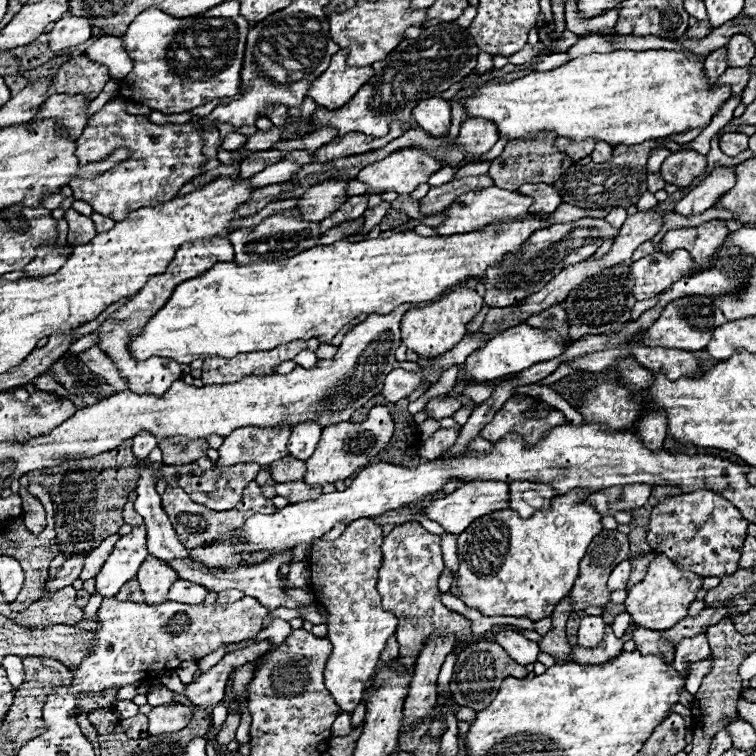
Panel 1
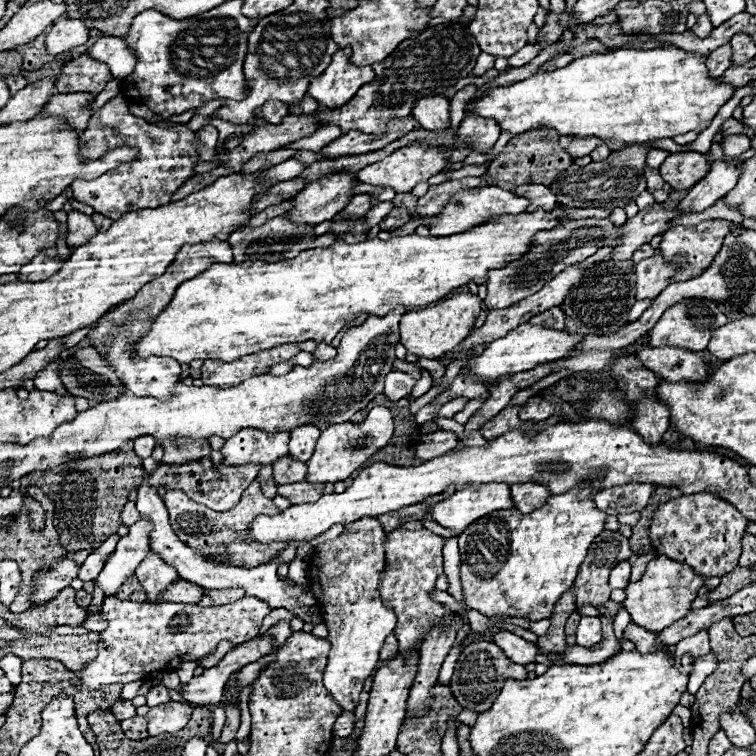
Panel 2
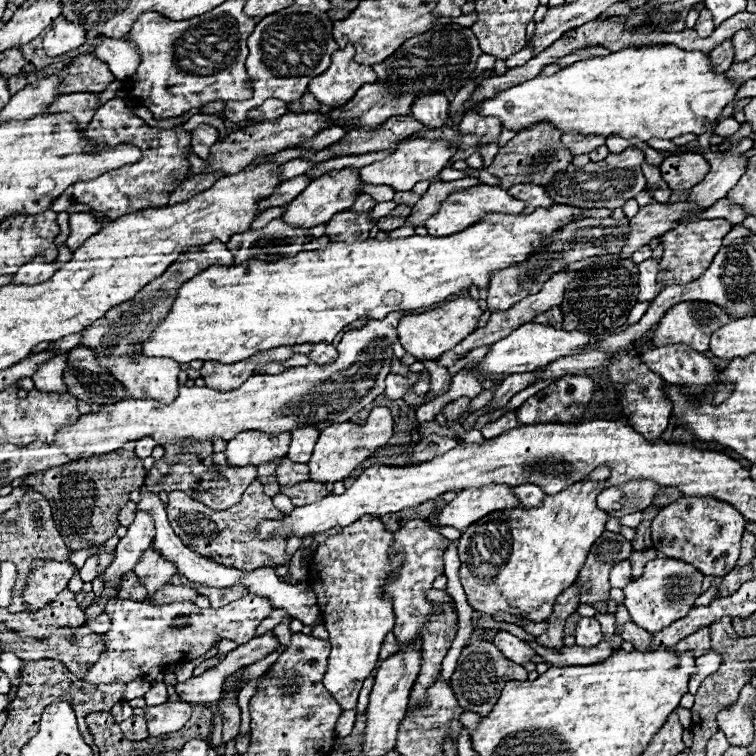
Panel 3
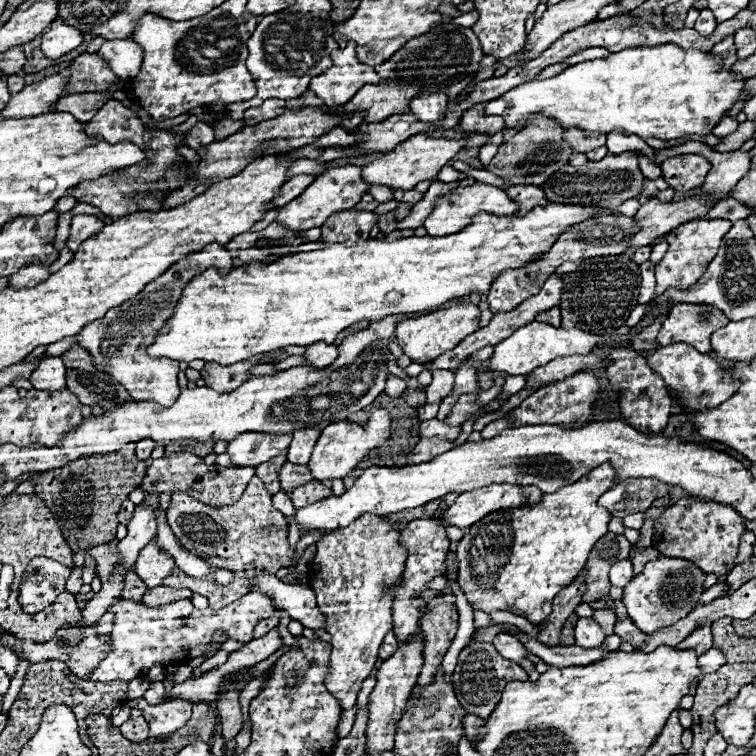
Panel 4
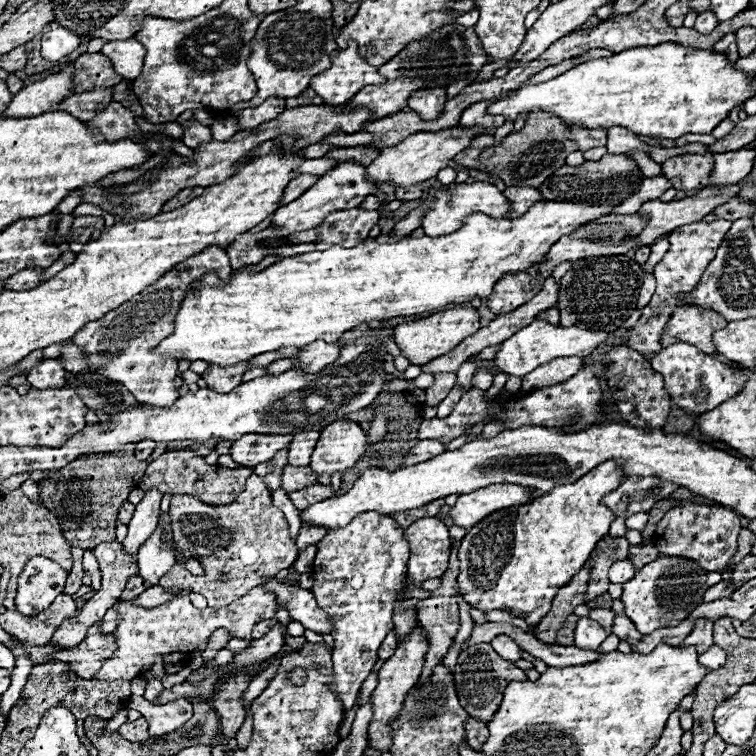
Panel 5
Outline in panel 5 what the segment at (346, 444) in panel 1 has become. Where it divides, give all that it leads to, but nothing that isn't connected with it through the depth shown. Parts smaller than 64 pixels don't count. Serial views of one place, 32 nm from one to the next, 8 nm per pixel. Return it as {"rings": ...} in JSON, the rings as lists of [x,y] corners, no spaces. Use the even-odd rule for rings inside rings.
{"rings":[[[376,414],[375,419],[370,423],[370,428],[368,431],[362,430],[356,422],[352,420],[336,420],[332,424],[328,424],[318,442],[316,442],[316,448],[314,448],[314,454],[312,454],[312,462],[310,462],[310,468],[322,476],[322,474],[328,474],[332,476],[334,472],[340,472],[344,474],[348,468],[354,466],[354,462],[364,454],[364,448],[370,446],[370,444],[375,444],[384,438],[388,433],[388,420],[384,414]]]}

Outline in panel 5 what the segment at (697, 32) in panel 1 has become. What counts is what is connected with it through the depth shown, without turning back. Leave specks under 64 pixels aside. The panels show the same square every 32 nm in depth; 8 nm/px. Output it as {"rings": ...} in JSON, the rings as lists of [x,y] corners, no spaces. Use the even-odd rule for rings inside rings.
{"rings":[[[704,12],[696,18],[694,30],[698,30],[700,34],[710,34],[716,26],[718,26],[718,20],[714,20],[714,12]]]}

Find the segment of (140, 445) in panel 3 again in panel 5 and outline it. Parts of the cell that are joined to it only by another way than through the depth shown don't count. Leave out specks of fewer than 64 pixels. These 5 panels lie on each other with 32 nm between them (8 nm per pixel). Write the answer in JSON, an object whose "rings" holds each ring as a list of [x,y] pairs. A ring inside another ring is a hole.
{"rings":[[[142,440],[142,442],[136,442],[136,456],[138,456],[138,460],[146,460],[146,458],[152,454],[154,446],[156,446],[154,440]]]}

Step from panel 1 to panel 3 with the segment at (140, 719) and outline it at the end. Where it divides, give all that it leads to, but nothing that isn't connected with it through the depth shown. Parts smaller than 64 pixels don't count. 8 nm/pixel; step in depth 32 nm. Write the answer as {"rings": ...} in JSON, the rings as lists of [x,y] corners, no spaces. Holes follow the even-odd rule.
{"rings":[[[134,716],[134,718],[128,718],[120,724],[124,736],[128,740],[134,740],[134,742],[140,742],[144,738],[148,738],[148,728],[146,728],[146,720],[144,716]]]}

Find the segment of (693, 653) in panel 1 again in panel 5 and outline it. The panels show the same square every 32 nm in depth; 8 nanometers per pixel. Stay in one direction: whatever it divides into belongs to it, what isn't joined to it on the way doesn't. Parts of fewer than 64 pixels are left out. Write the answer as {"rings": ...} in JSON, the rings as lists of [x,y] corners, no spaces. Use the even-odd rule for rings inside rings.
{"rings":[[[696,620],[692,632],[686,636],[686,640],[680,646],[682,648],[696,646],[698,654],[706,652],[712,646],[712,626],[714,626],[714,622],[710,622],[710,620]]]}

